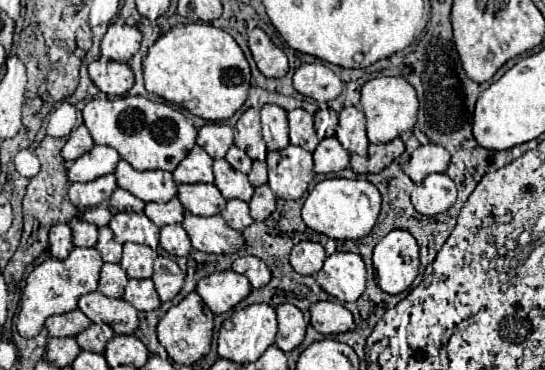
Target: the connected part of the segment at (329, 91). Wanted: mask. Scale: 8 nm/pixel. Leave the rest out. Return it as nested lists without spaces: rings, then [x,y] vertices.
[[[314,62],[302,64],[294,72],[294,88],[316,102],[330,102],[342,92],[344,82],[326,64]]]

